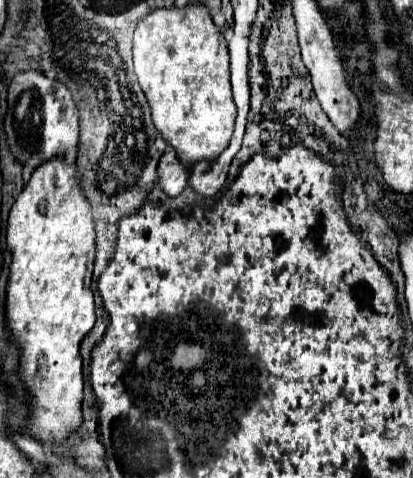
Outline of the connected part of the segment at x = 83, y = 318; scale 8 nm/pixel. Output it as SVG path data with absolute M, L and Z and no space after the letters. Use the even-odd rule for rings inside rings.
M58 157L58 159L50 159L50 163L42 163L36 171L32 171L28 183L24 185L22 193L18 195L16 203L10 209L10 217L8 217L8 229L6 229L6 243L8 247L12 247L12 265L10 265L10 275L8 275L8 291L6 291L6 323L12 331L12 335L16 337L20 349L22 349L22 379L30 391L30 419L24 427L24 433L30 435L36 441L50 441L54 445L62 443L66 439L66 435L70 435L74 429L78 429L78 425L82 423L82 357L78 353L80 349L80 341L82 337L94 327L96 315L94 315L94 295L90 291L90 283L92 283L92 269L94 269L94 259L96 259L96 231L94 231L94 217L90 211L90 203L82 193L82 185L80 185L80 173L78 173L78 165L76 161L66 161L66 157Z

